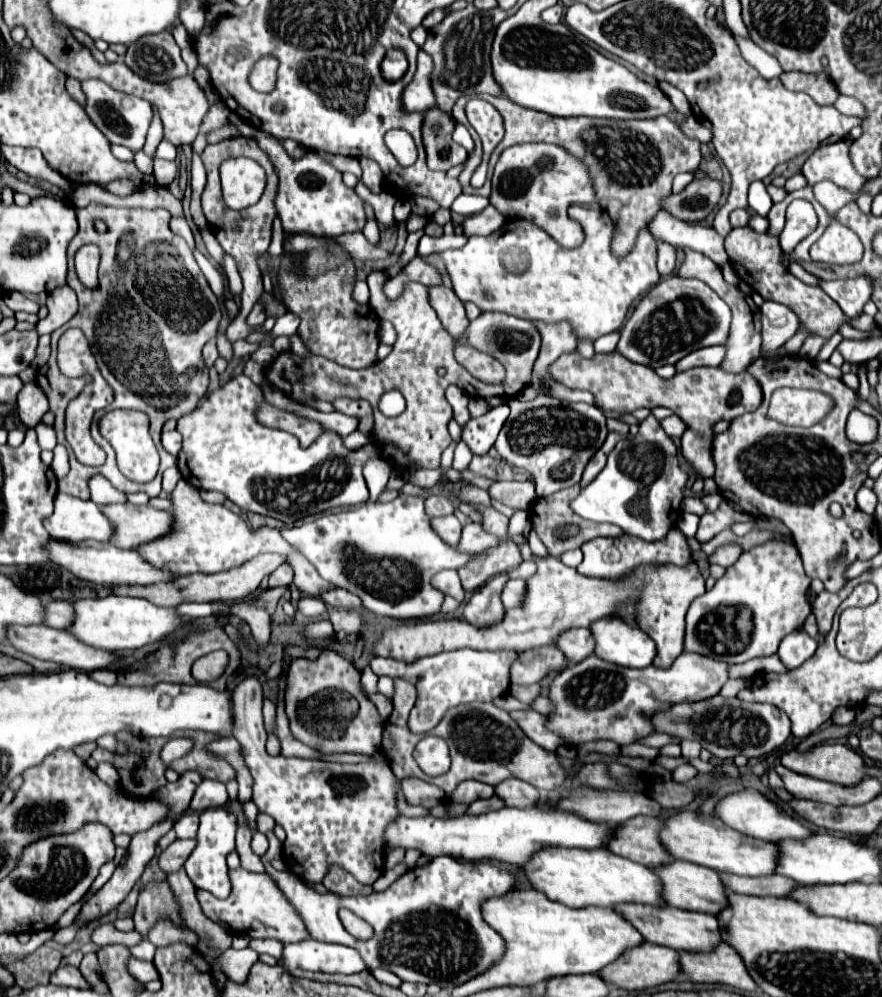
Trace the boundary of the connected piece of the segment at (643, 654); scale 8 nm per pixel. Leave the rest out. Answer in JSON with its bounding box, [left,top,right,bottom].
[590,617,656,669]

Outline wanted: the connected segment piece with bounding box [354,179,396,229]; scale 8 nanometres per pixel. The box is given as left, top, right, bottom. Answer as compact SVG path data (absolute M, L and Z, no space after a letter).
M362 179L358 181L358 185L354 187L354 191L356 191L362 199L366 199L366 201L372 203L378 223L382 223L386 229L394 229L394 227L396 227L396 219L394 219L394 215L392 215L392 207L394 207L394 203L396 203L396 195L390 195L390 193L386 193L386 191L382 191L382 193L372 193L372 191L364 185Z

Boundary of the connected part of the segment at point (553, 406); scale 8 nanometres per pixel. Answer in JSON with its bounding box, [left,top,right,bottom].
[494,395,608,497]

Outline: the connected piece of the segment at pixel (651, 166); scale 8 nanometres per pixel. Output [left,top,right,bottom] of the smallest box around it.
[480,95,700,255]

